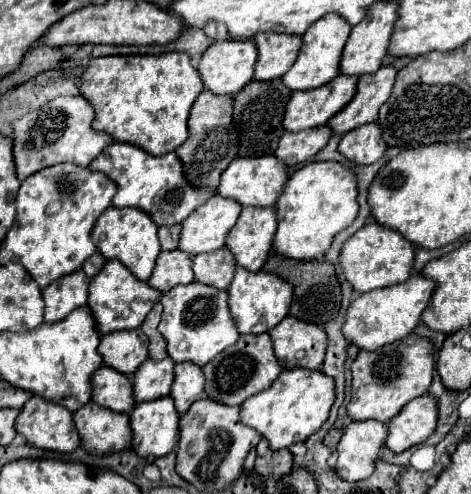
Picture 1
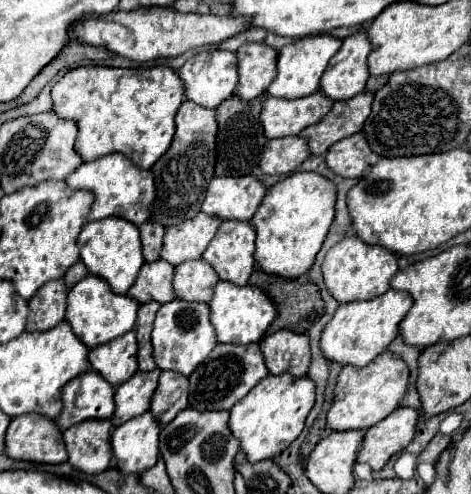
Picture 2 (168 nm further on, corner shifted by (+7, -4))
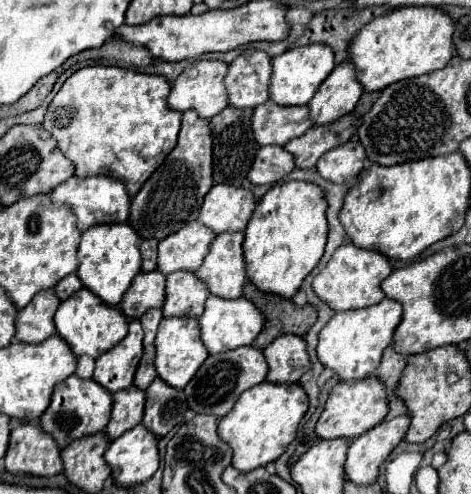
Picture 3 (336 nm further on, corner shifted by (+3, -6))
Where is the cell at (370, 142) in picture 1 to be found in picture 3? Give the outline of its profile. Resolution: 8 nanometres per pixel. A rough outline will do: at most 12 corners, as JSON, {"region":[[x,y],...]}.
{"region":[[353,138],[325,152],[317,172],[349,184],[363,172],[365,148]]}

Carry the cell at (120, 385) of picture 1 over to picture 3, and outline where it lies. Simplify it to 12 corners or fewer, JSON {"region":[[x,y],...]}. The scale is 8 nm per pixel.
{"region":[[73,374],[55,386],[41,428],[59,448],[103,432],[113,394]]}

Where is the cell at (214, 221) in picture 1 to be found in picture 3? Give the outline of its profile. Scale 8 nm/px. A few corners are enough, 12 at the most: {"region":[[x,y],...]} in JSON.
{"region":[[191,222],[159,242],[157,270],[195,272],[213,230]]}

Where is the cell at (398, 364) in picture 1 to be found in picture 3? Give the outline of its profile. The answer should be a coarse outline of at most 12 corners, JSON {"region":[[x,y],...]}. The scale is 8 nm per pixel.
{"region":[[379,378],[339,382],[315,432],[357,438],[389,414]]}

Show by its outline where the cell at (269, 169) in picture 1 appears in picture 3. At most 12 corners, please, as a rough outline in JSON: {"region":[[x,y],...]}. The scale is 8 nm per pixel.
{"region":[[215,184],[199,222],[215,234],[245,230],[257,202],[241,186]]}

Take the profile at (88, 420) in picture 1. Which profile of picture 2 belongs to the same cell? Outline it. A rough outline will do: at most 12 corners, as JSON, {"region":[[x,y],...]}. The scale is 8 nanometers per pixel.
{"region":[[111,420],[63,432],[73,470],[99,474],[111,462]]}

